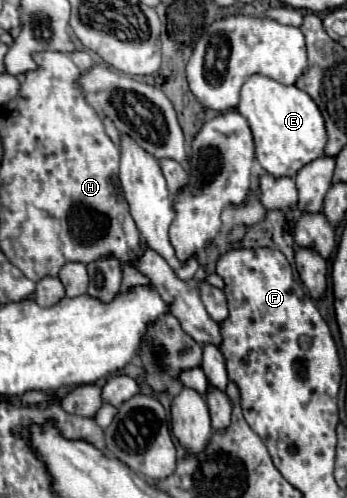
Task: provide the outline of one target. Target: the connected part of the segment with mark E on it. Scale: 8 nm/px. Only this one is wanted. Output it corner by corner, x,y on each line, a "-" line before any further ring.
254,74
250,76
240,92
240,104
236,108
250,124
256,144
256,158
260,166
280,176
294,176
306,162
324,154
326,126
316,102
296,86
284,86
272,78

